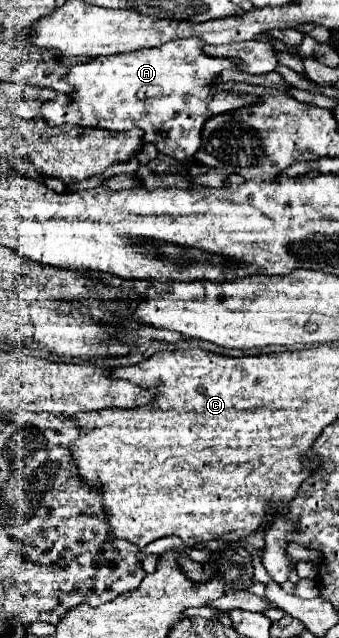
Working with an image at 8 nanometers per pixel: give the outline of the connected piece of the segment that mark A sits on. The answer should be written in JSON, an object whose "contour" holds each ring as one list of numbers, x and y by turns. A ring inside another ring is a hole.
{"contour":[[189,37,169,41,153,49,141,49,73,65,69,67,67,75,67,83,75,87,71,93,71,107,70,103,61,105,55,101,45,102,41,106,43,119,49,126,70,124,111,131,125,131,137,125,145,131,145,143,153,143,159,153,185,163,197,153,201,145,201,129,207,119,257,101,253,95,215,89,223,73,223,59,205,55,203,47,205,43,201,43,201,39],[79,115,83,116,83,123,77,123]]}

